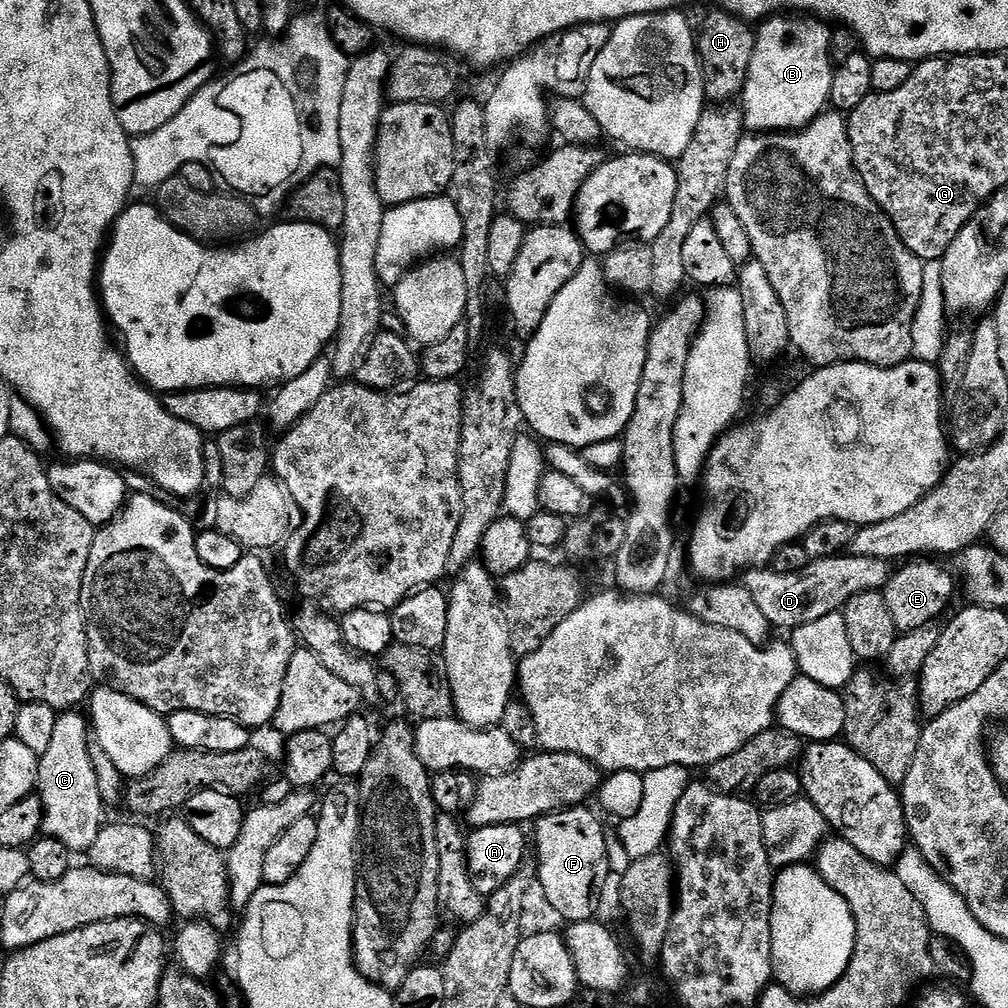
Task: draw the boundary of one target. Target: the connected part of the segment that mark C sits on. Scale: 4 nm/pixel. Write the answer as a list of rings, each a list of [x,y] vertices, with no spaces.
[[[68,710],[63,714],[57,715],[54,734],[50,741],[50,747],[46,754],[40,756],[40,778],[38,781],[38,795],[43,812],[43,835],[54,838],[67,846],[69,852],[73,854],[87,853],[88,848],[98,838],[100,829],[106,823],[104,811],[106,805],[102,794],[98,790],[98,780],[94,774],[92,759],[88,754],[88,745],[90,743],[90,724],[87,719],[79,716],[79,711]]]

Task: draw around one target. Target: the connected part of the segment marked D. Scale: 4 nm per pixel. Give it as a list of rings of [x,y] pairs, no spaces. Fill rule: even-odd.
[[[841,554],[813,560],[798,574],[778,574],[768,566],[753,568],[743,573],[742,583],[746,590],[750,590],[750,598],[754,598],[762,614],[766,614],[773,629],[791,630],[806,626],[806,622],[818,622],[818,618],[826,618],[826,614],[840,612],[854,594],[881,591],[889,575],[887,560]]]

